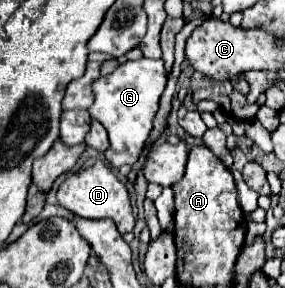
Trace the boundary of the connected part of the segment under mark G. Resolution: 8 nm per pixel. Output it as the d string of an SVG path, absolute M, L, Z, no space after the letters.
M128 60L120 64L112 74L100 76L94 84L94 104L88 108L90 116L98 120L110 136L110 148L104 152L106 160L120 168L124 164L134 164L142 154L144 142L152 130L152 120L158 110L160 96L166 86L166 72L162 60Z

